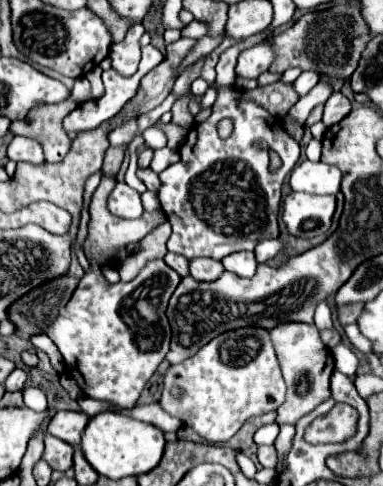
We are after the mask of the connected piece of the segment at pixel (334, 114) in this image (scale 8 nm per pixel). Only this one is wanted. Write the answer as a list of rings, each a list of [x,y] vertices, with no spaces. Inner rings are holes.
[[[333,92],[331,98],[325,102],[323,124],[333,126],[333,124],[341,122],[349,112],[351,112],[351,102],[341,92]]]

